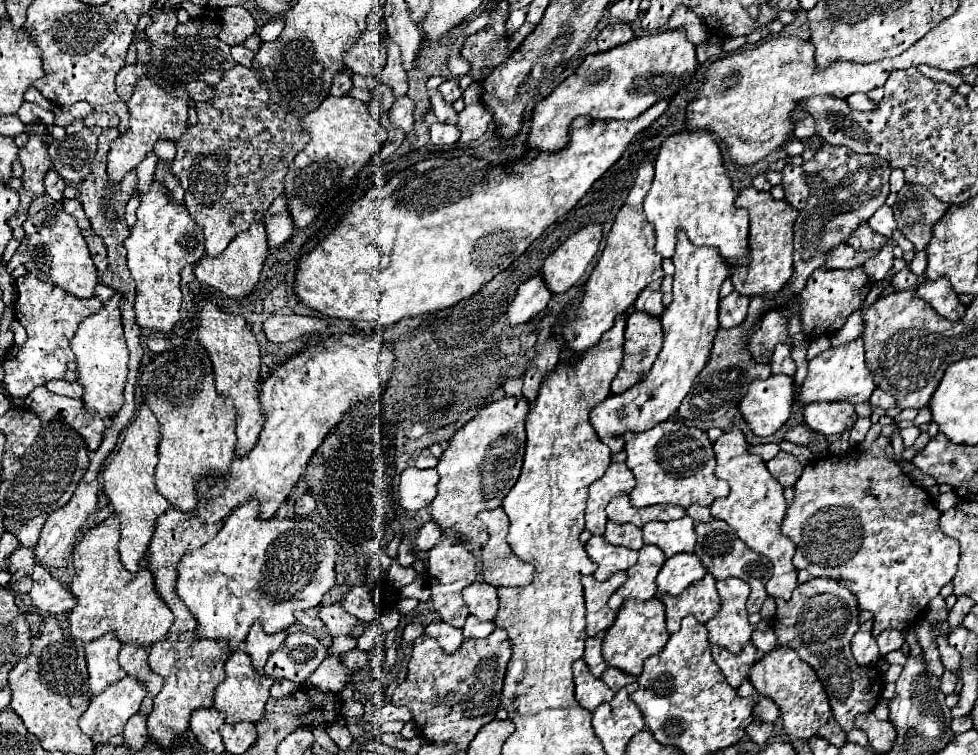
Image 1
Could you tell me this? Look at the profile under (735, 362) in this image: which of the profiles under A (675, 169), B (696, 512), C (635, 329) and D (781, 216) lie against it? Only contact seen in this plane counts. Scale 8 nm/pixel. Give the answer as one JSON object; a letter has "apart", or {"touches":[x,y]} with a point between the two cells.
{"A":"apart","B":"apart","C":"apart","D":{"touches":[759,295]}}

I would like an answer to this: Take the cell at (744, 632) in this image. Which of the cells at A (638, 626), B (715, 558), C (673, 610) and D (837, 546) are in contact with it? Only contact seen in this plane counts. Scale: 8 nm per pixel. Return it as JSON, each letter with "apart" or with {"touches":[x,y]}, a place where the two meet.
{"A":"apart","B":{"touches":[746,583]},"C":{"touches":[720,603]},"D":"apart"}

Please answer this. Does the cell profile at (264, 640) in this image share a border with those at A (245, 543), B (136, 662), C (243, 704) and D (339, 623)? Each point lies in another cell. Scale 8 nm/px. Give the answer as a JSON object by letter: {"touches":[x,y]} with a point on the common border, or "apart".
{"A":{"touches":[263,629]},"B":"apart","C":{"touches":[251,663]},"D":"apart"}

